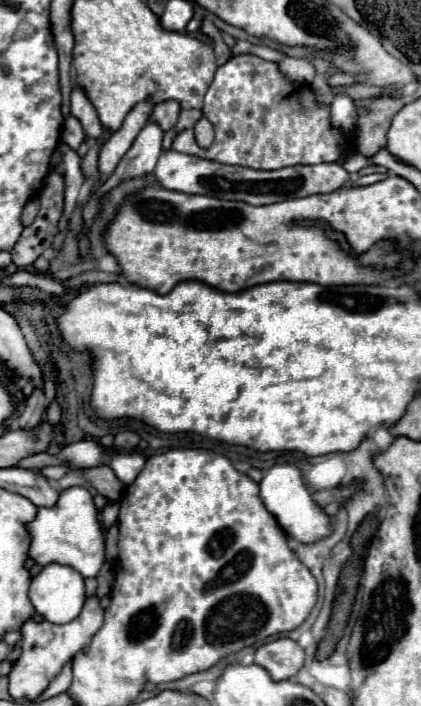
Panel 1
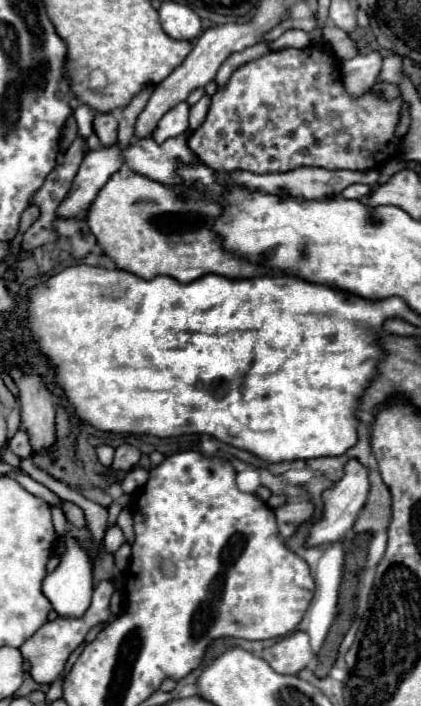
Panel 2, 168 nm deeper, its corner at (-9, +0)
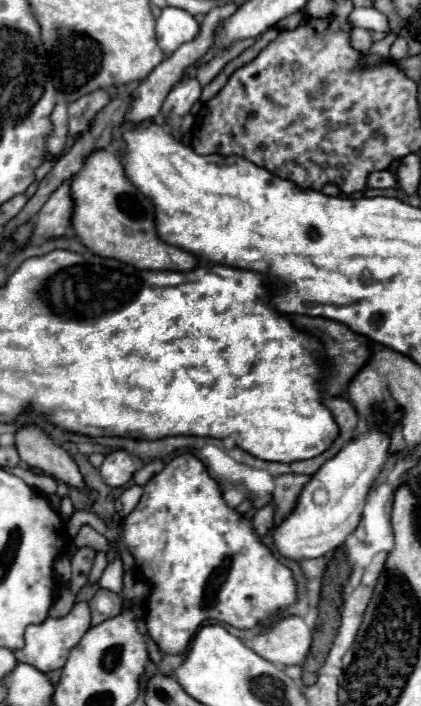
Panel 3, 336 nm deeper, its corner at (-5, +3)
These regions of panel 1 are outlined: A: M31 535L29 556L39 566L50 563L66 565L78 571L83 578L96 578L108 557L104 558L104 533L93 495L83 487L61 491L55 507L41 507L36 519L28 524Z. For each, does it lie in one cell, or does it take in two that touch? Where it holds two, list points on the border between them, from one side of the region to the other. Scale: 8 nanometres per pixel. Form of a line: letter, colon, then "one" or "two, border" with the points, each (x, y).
A: one

